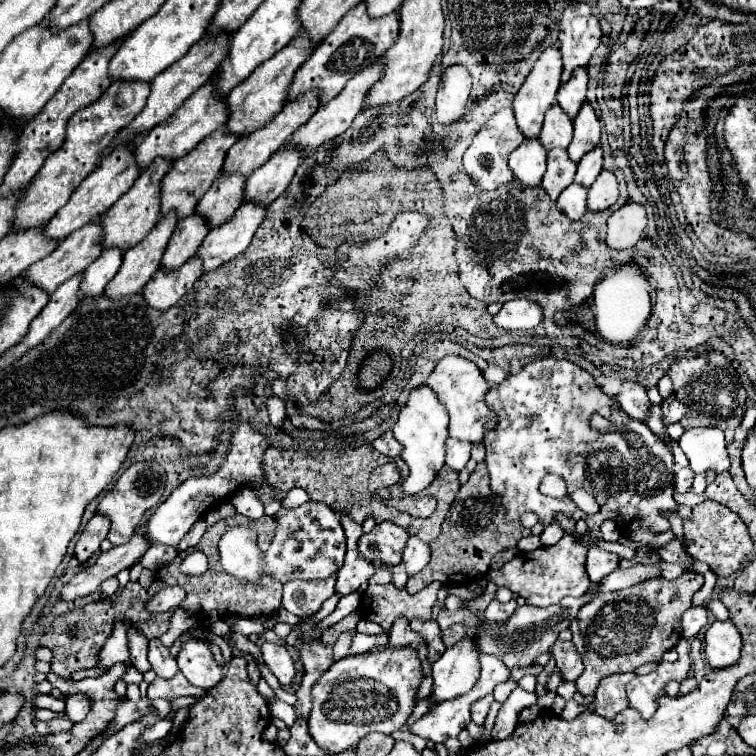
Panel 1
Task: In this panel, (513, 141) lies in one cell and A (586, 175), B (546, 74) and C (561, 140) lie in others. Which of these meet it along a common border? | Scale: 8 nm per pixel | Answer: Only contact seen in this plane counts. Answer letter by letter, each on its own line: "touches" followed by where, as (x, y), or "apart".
A: apart
B: touches (519, 128)
C: apart

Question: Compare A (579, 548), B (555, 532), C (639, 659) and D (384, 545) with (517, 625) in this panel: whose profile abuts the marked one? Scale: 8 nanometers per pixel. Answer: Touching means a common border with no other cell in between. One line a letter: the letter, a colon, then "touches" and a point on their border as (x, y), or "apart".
A: touches (561, 599)
B: apart
C: touches (579, 610)
D: apart

